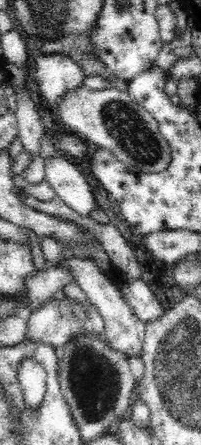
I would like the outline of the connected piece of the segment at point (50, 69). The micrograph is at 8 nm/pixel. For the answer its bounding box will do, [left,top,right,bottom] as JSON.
[34,53,82,108]

